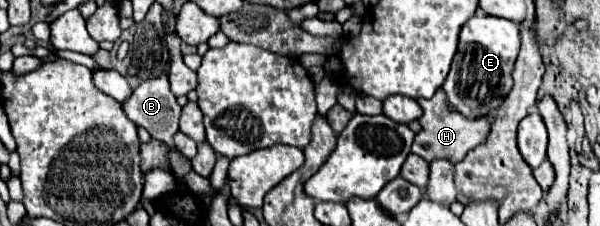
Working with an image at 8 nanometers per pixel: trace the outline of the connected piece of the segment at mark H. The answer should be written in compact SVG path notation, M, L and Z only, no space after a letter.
M437 91L437 95L433 95L431 99L419 99L419 105L423 107L423 117L419 119L419 123L423 125L423 131L415 135L411 153L417 153L419 157L423 157L429 163L435 159L443 159L443 157L449 157L453 163L461 161L467 155L467 151L471 151L473 147L483 143L485 135L489 133L487 117L467 121L463 115L453 115L449 111L449 107L445 107L443 91Z

